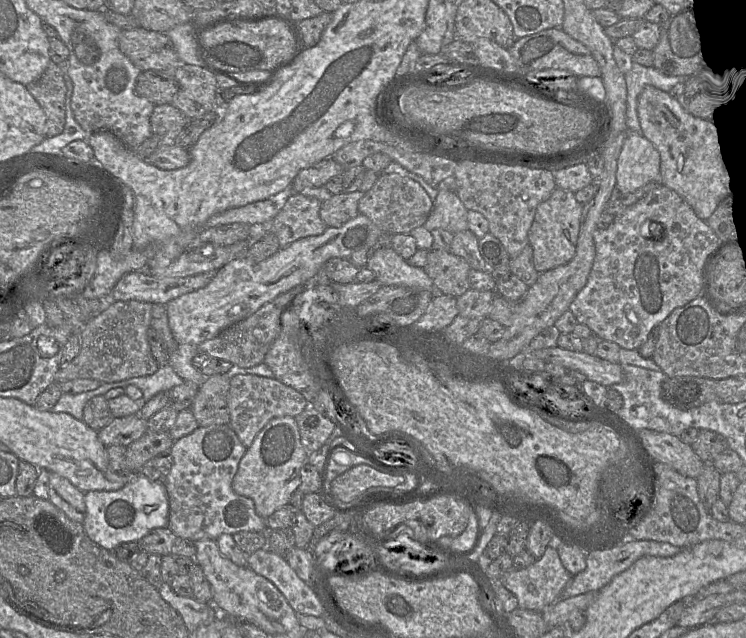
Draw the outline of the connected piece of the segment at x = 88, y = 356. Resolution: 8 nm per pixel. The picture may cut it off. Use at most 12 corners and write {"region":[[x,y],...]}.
{"region":[[105,301],[54,383],[154,374],[153,303]]}

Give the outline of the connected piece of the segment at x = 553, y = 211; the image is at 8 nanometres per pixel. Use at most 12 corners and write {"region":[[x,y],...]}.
{"region":[[558,187],[528,239],[539,273],[573,259],[583,205]]}

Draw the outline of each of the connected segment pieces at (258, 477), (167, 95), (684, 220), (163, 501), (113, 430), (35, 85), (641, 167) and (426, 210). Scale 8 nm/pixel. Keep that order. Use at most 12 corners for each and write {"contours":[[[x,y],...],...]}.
{"contours":[[[296,419],[270,420],[233,490],[267,519],[288,505],[308,454]],[[173,70],[141,71],[135,92],[155,105],[178,90]],[[663,184],[593,234],[569,309],[637,350],[722,241]],[[133,475],[84,494],[84,530],[109,551],[168,526],[166,488]],[[138,413],[114,418],[98,431],[106,447],[129,446],[148,431]],[[50,60],[27,88],[46,114],[46,136],[61,134],[67,92]],[[628,130],[616,187],[628,194],[661,180],[661,157]],[[381,173],[358,204],[382,232],[423,226],[433,202],[416,181]]]}

